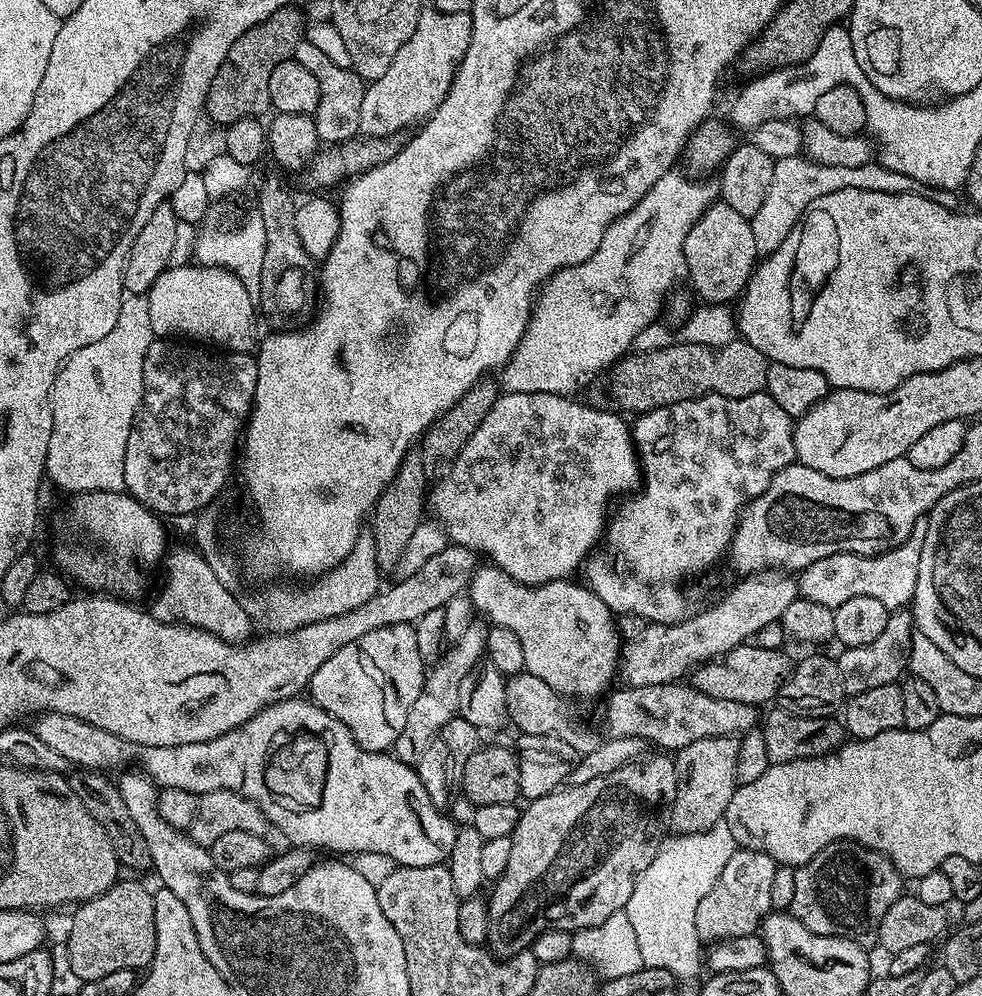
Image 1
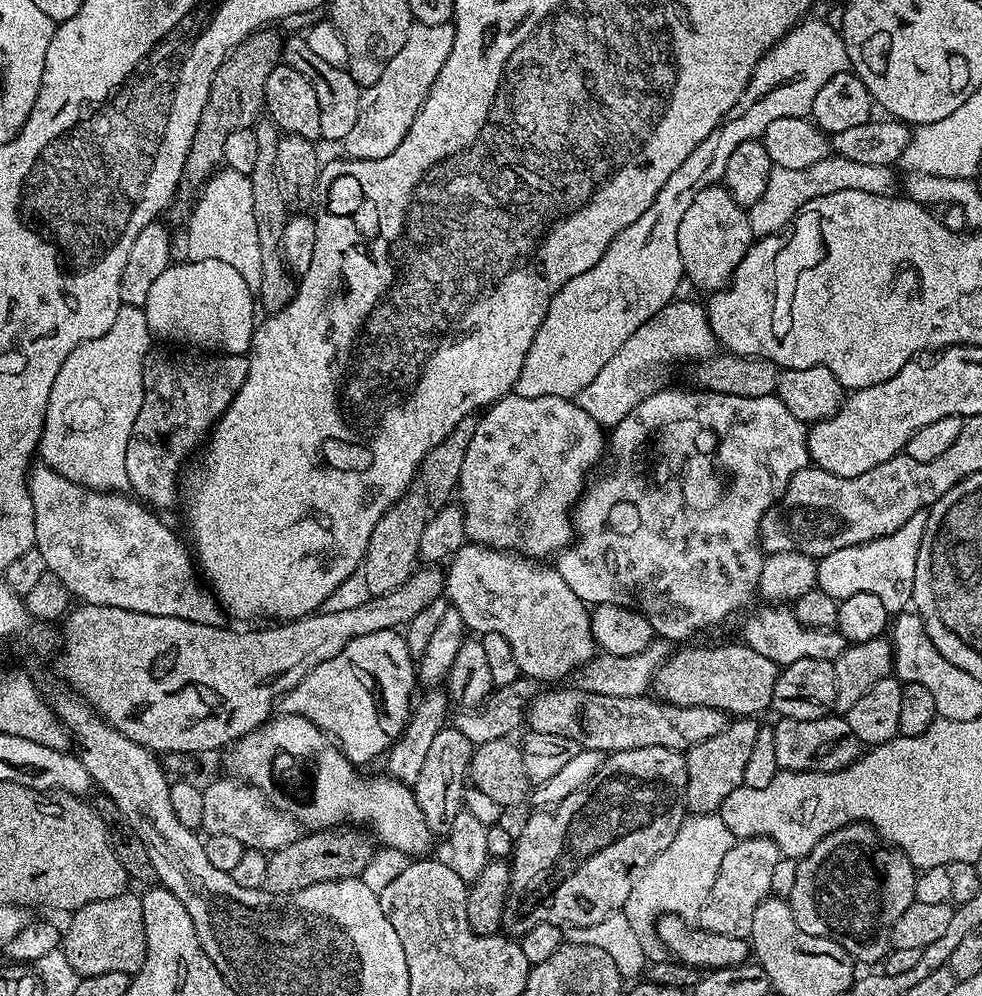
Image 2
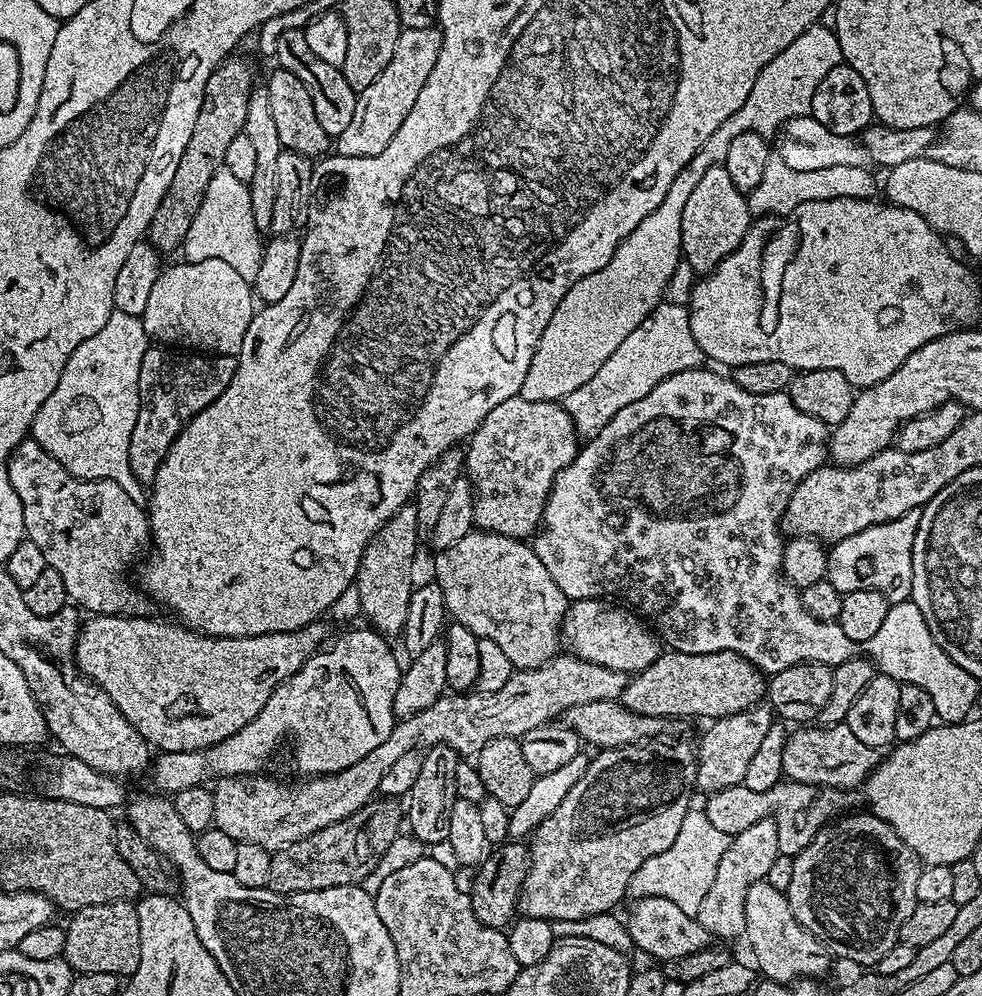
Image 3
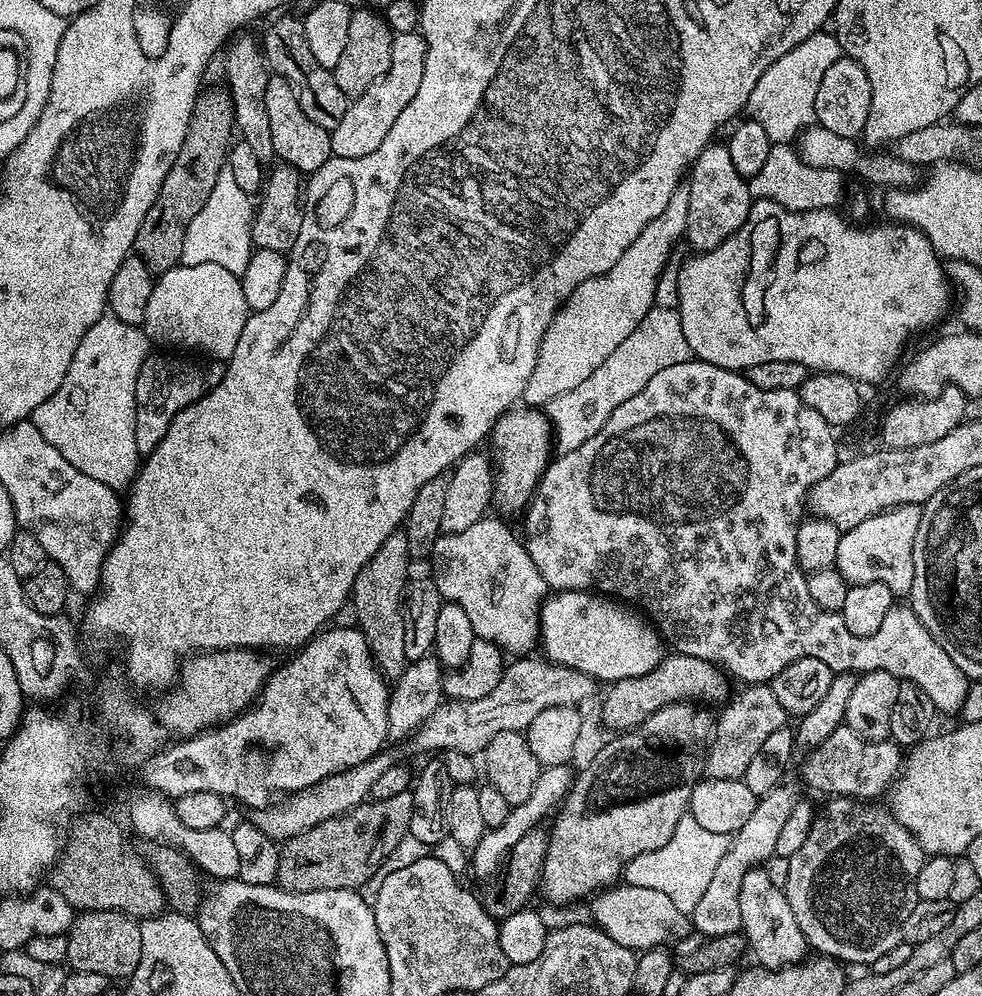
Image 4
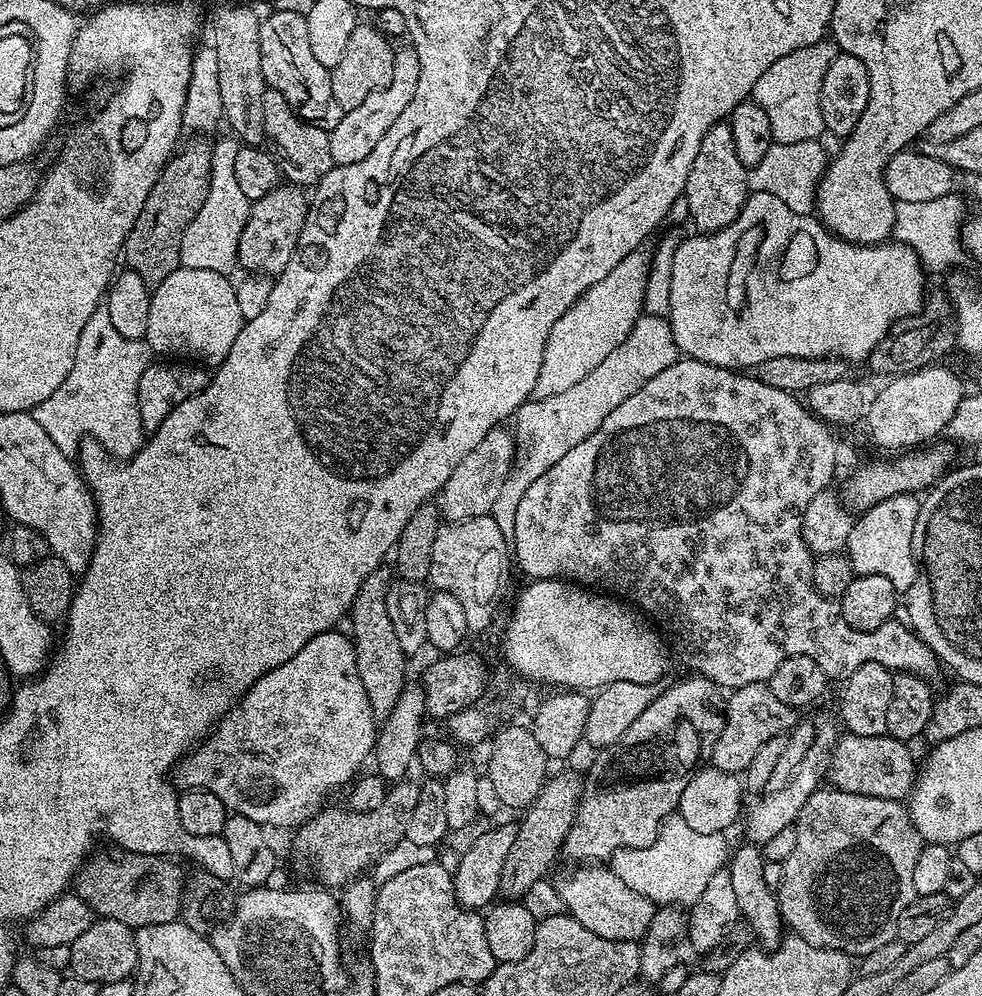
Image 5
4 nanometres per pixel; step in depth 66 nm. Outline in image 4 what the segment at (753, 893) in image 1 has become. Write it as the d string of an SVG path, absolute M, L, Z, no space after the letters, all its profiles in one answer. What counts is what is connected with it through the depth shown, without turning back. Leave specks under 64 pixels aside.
M777 786L765 796L759 797L754 806L754 814L750 814L745 824L732 833L726 854L722 854L722 862L718 862L698 906L694 906L690 913L692 927L697 933L701 932L701 937L740 932L742 909L738 907L738 890L742 890L742 878L746 878L751 868L764 866L767 860L776 854L778 838L782 838L782 826L786 826L786 818L790 818L790 810L794 810L798 802L795 790L784 787Z

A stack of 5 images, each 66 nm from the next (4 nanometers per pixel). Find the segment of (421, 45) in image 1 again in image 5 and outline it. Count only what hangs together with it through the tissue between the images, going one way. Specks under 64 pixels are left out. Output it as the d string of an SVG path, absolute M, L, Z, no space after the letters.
M404 46L404 49L401 47L394 58L394 78L390 78L390 86L374 90L374 94L354 106L354 110L345 112L342 122L338 122L338 126L328 132L333 165L362 162L362 158L366 158L366 154L370 154L370 150L374 150L374 146L382 142L386 130L390 130L390 126L398 122L398 114L402 114L402 110L410 106L410 98L414 98L414 90L418 86L419 73L420 63L416 51L410 46Z

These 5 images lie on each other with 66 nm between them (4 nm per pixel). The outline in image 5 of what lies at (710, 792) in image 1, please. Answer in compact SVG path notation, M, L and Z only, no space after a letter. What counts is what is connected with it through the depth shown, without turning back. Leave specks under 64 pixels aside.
M764 682L742 686L729 696L732 697L728 700L728 708L723 709L722 734L718 734L718 742L714 742L710 764L723 772L742 774L750 766L754 754L758 754L758 750L762 750L770 738L791 732L798 722L798 712L797 709L786 706L786 702L774 698Z

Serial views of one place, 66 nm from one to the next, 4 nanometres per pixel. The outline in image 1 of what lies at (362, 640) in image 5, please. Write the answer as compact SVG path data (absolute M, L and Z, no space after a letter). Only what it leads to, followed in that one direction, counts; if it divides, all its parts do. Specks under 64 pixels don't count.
M413 450L406 454L406 458L402 462L402 466L398 470L398 474L388 484L384 493L381 494L376 502L374 509L374 517L372 528L370 524L370 534L376 543L376 557L378 558L378 566L382 570L395 569L396 563L402 558L402 554L406 550L406 546L410 546L410 538L414 535L414 530L418 530L418 526L426 516L426 501L430 496L430 477L426 474L426 466L422 462L422 454L419 450Z

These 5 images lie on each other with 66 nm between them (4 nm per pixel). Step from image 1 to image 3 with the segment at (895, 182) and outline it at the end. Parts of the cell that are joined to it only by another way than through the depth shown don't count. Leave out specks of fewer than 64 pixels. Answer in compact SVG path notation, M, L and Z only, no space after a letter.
M773 155L762 170L762 179L752 192L747 193L748 209L753 217L770 216L783 218L790 215L798 206L815 200L830 198L858 198L867 200L878 192L878 180L871 176L868 168L858 166L829 166L827 170L794 170L782 162L782 158Z

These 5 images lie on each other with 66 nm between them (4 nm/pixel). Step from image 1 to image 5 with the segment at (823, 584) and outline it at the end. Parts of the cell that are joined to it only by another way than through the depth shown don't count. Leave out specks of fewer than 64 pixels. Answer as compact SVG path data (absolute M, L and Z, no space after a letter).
M907 492L886 502L878 502L873 508L865 508L850 530L846 555L856 575L882 574L890 578L897 593L907 593L908 587L918 578L916 551L912 549L914 522L918 522L921 497Z

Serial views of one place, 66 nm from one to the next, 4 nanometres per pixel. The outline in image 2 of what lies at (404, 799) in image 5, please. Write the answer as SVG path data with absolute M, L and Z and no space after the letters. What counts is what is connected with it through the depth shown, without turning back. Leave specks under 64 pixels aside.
M356 826L309 831L290 842L290 846L282 846L282 850L269 855L263 889L275 896L289 896L318 882L357 879L362 870L366 870L366 862L370 862L373 851L373 837Z

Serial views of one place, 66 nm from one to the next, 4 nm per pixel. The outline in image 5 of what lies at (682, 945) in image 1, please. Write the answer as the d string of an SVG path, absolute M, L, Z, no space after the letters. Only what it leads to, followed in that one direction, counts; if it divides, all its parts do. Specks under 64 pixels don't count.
M673 814L660 827L658 838L645 848L619 848L610 861L610 867L630 890L638 890L660 906L691 906L698 902L706 882L725 867L730 847L721 833L698 834L678 814Z

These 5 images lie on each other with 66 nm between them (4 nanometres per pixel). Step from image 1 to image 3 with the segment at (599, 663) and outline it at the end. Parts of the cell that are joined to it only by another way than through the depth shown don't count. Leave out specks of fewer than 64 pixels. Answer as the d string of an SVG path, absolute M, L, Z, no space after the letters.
M473 530L466 534L466 538L458 538L458 542L454 542L454 546L437 551L436 555L436 576L434 583L442 586L442 598L444 599L444 607L447 615L451 617L455 623L461 624L469 628L474 635L480 637L481 640L489 640L494 642L502 650L506 650L506 658L510 658L513 669L523 670L526 668L537 668L542 666L548 660L553 660L562 648L562 625L564 616L568 612L570 603L567 596L562 594L562 590L558 590L558 586L554 583L554 578L550 578L550 574L546 570L546 566L542 566L542 561L538 558L538 554L532 549L531 543L523 540L515 540L509 536L502 534L494 534L483 530Z

